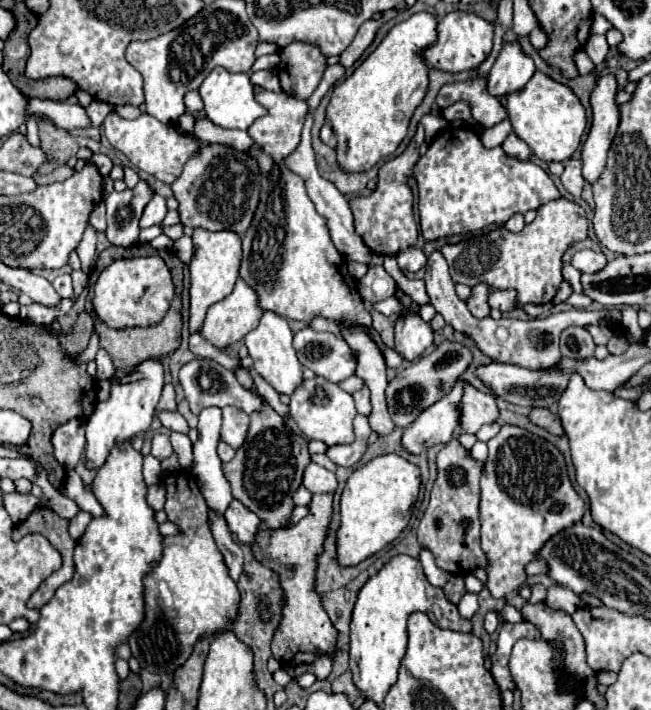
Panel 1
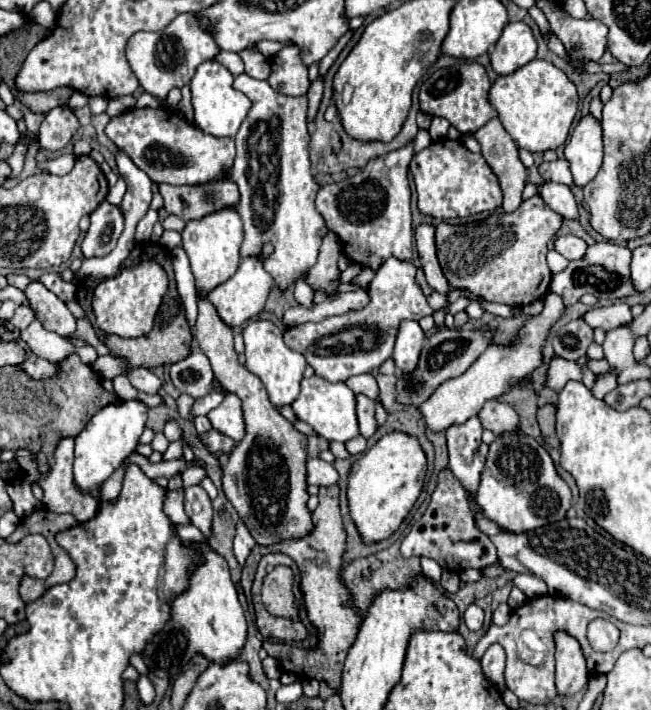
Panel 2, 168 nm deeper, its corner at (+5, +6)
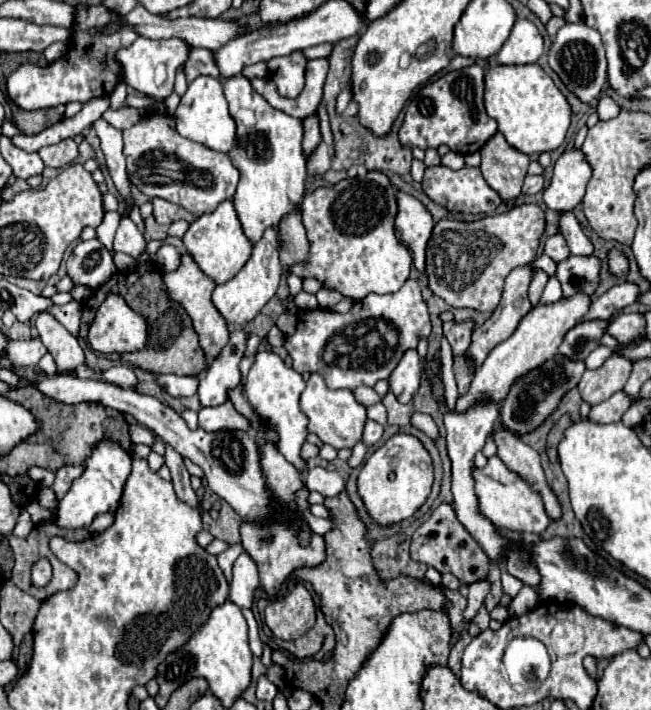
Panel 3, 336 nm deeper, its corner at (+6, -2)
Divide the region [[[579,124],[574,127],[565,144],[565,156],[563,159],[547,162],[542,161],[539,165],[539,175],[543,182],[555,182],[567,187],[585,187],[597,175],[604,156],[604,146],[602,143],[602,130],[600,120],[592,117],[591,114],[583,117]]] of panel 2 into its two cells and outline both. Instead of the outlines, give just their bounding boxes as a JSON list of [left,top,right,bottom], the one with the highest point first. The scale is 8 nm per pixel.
[[564,114,604,188],[539,159,573,187]]

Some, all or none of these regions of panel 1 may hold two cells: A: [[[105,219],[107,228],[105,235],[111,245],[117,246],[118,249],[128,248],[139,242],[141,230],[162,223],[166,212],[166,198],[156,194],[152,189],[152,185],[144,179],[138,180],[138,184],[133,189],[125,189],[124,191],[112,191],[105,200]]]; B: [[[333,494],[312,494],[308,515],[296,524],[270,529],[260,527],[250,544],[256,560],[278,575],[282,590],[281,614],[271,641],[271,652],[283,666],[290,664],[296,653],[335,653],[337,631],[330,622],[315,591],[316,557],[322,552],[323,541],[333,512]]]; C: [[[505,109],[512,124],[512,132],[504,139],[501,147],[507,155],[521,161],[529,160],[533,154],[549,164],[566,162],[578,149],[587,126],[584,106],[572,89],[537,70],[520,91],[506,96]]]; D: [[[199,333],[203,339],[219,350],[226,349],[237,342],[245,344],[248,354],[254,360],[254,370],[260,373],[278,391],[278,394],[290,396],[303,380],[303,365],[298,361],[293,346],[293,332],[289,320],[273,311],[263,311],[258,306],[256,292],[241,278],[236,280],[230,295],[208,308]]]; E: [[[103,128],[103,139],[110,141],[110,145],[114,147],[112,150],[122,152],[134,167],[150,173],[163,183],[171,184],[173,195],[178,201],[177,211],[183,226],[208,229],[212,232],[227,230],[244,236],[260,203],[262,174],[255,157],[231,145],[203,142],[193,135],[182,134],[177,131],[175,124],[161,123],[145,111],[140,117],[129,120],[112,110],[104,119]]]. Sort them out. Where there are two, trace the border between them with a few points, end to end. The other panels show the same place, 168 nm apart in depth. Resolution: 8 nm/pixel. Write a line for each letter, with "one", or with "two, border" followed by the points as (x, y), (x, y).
A: two, border (155, 193), (145, 205), (140, 215), (138, 226), (141, 229)
B: one
C: two, border (512, 132), (515, 132), (525, 142), (532, 153)
D: two, border (263, 311), (257, 325), (242, 341)
E: two, border (202, 141), (197, 151), (186, 161), (181, 173), (171, 184)

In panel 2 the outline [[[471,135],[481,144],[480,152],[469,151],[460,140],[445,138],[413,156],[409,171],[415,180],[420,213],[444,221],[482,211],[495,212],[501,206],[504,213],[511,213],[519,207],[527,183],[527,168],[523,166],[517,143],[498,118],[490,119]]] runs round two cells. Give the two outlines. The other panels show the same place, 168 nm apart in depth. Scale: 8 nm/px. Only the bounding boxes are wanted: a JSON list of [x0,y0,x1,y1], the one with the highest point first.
[[471,118,527,213],[409,138,503,221]]

